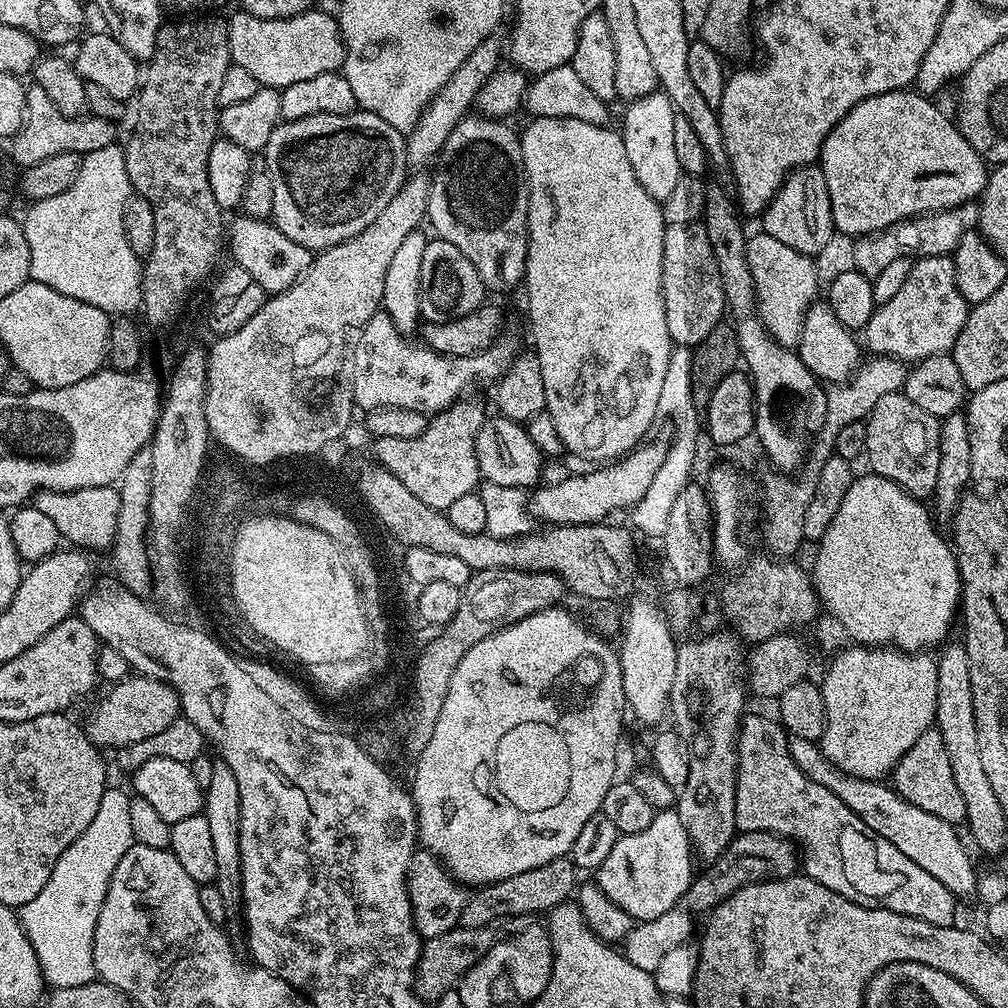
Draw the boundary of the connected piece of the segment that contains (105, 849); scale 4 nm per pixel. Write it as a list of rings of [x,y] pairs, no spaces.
[[[105,787],[102,802],[98,806],[98,814],[94,814],[94,822],[90,822],[90,826],[86,826],[86,830],[82,830],[79,838],[58,858],[54,866],[54,874],[50,874],[50,882],[42,886],[42,894],[38,894],[38,898],[25,904],[18,912],[20,925],[36,951],[40,967],[44,969],[44,979],[52,988],[82,986],[97,979],[92,957],[92,943],[98,914],[118,862],[122,862],[122,858],[134,843],[130,830],[129,793],[126,794],[122,789],[112,787]]]

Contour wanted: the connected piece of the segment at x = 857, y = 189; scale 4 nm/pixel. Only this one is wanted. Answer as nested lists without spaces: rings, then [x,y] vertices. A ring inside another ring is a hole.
[[[915,90],[878,94],[874,98],[866,98],[862,102],[858,102],[858,106],[854,106],[854,110],[850,110],[850,114],[846,114],[846,118],[842,118],[842,122],[838,126],[834,126],[834,130],[830,130],[824,147],[820,149],[818,167],[826,178],[826,190],[830,194],[833,226],[837,233],[845,232],[846,235],[852,236],[851,238],[869,236],[871,232],[882,232],[891,224],[899,224],[901,220],[957,208],[959,204],[975,201],[983,193],[990,175],[989,165],[984,157],[976,153],[974,146],[970,146],[970,142],[966,142],[966,138],[960,133],[959,127],[953,121],[952,124],[948,121],[947,114],[942,109],[935,108],[931,103],[933,101],[929,97],[921,95]]]

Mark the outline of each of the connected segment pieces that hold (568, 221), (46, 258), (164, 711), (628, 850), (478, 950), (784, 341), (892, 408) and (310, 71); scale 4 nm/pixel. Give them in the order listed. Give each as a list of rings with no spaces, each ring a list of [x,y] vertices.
[[[538,116],[529,119],[529,124],[525,126],[524,132],[519,133],[520,149],[524,159],[524,178],[528,182],[528,253],[526,254],[526,270],[524,278],[526,289],[528,288],[528,320],[532,323],[532,340],[536,343],[534,355],[538,366],[542,370],[542,386],[546,390],[546,402],[544,403],[546,411],[550,418],[554,418],[554,430],[558,430],[558,438],[562,438],[565,449],[569,453],[573,452],[576,456],[581,456],[584,460],[600,460],[596,462],[616,462],[628,455],[633,448],[637,447],[649,435],[648,431],[652,428],[652,423],[658,420],[660,407],[658,398],[662,394],[662,381],[666,378],[666,366],[672,357],[674,347],[670,334],[666,330],[666,314],[664,313],[664,299],[662,298],[662,254],[664,253],[664,209],[661,201],[650,198],[646,190],[634,178],[634,170],[630,170],[630,161],[626,159],[626,146],[624,145],[623,135],[619,131],[611,132],[611,127],[602,124],[591,124],[585,120],[579,120],[573,116]]]
[[[119,143],[83,153],[80,169],[70,187],[62,190],[62,194],[54,194],[54,198],[35,201],[28,217],[23,217],[26,242],[30,246],[29,277],[37,284],[58,290],[58,294],[78,298],[109,314],[132,314],[135,308],[137,311],[142,304],[142,260],[134,254],[134,250],[130,250],[123,222],[126,202],[133,192],[132,183],[126,174],[124,149]]]
[[[129,675],[127,678],[113,683],[112,690],[100,700],[100,705],[88,716],[88,724],[83,725],[84,733],[90,742],[101,750],[113,748],[119,750],[130,746],[134,742],[142,742],[142,738],[154,738],[154,734],[162,734],[170,722],[174,722],[181,715],[180,696],[168,684],[156,680],[153,676]]]
[[[660,810],[646,830],[617,839],[606,862],[595,869],[594,882],[604,891],[606,898],[610,898],[614,906],[622,906],[633,921],[658,918],[666,914],[666,910],[677,907],[691,886],[692,860],[694,849],[680,816],[674,810]]]
[[[515,919],[497,920],[495,924],[487,924],[481,928],[454,927],[446,930],[446,934],[438,934],[438,938],[424,940],[420,949],[420,960],[414,973],[414,991],[421,1000],[435,1002],[446,993],[453,991],[468,970],[495,944],[509,934],[517,931]]]
[[[760,230],[757,231],[757,236],[754,234],[748,236],[748,265],[752,267],[752,277],[756,283],[756,307],[758,309],[758,315],[762,323],[764,323],[764,329],[766,329],[775,340],[783,348],[795,349],[800,342],[800,335],[802,334],[802,322],[804,321],[804,315],[808,313],[809,306],[817,299],[816,296],[816,268],[812,265],[814,262],[811,255],[804,255],[796,249],[791,249],[790,246],[786,246],[785,243],[780,242],[777,238],[772,237],[768,232]]]
[[[903,391],[887,392],[882,398],[878,398],[864,426],[864,448],[868,451],[868,464],[872,467],[869,469],[875,475],[894,482],[914,497],[931,497],[936,491],[940,457],[940,425],[937,417],[926,414],[926,410],[918,410],[918,406],[914,406],[914,402],[910,402],[910,398],[906,398]]]
[[[243,10],[237,13],[237,16],[226,24],[232,63],[250,70],[250,74],[254,74],[261,86],[283,90],[286,86],[294,86],[294,82],[306,82],[306,78],[318,78],[318,74],[340,72],[343,69],[344,38],[340,35],[340,25],[335,15],[327,16],[324,12],[313,10],[285,20],[259,20]]]

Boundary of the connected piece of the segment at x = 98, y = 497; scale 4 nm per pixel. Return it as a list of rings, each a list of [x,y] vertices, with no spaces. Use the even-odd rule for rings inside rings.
[[[103,484],[97,488],[83,488],[73,492],[37,492],[34,506],[54,521],[58,534],[72,543],[69,545],[80,550],[111,549],[116,538],[120,510],[120,494],[115,487]]]

